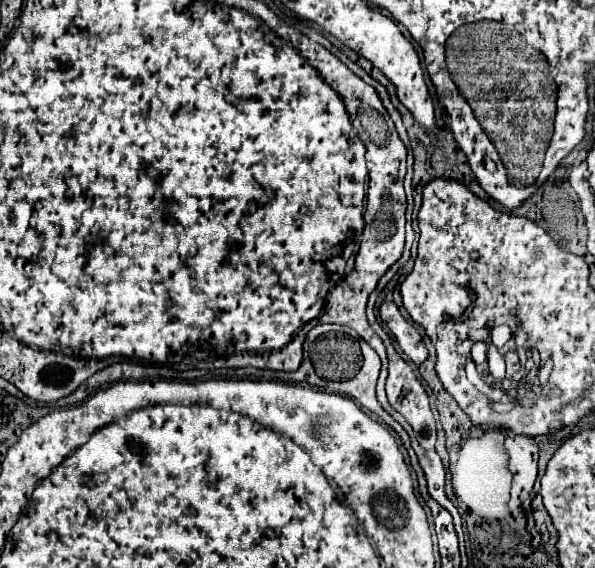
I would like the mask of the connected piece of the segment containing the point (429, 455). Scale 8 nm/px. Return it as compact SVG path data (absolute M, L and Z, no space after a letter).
M410 432L410 440L412 440L412 448L414 448L414 452L418 454L420 466L422 466L422 470L424 470L424 474L426 474L430 496L432 496L436 502L440 502L440 504L442 504L442 506L444 506L444 508L454 516L456 532L458 532L458 534L462 534L460 512L458 512L458 508L452 504L452 500L450 500L450 498L446 496L446 492L444 492L444 484L446 484L446 470L444 470L444 464L442 464L442 460L440 460L438 452L434 452L434 450L426 452L426 450L418 444L418 440L416 440L414 432Z

